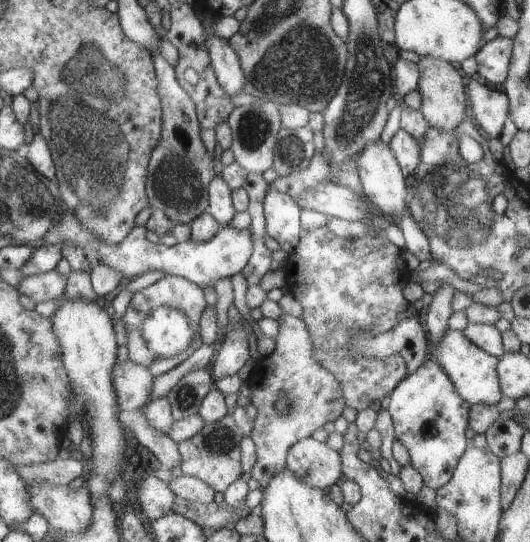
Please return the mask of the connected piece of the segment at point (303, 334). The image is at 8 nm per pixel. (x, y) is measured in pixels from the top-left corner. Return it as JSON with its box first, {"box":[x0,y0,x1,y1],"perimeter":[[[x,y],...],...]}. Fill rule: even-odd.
{"box":[247,314,345,488],"perimeter":[[[285,314],[277,322],[278,332],[275,336],[272,352],[259,359],[257,366],[250,372],[247,381],[247,386],[251,390],[250,400],[256,408],[256,417],[249,435],[255,447],[256,461],[247,477],[253,478],[259,484],[259,488],[267,486],[267,482],[279,470],[285,468],[286,452],[295,442],[310,437],[315,430],[323,428],[325,423],[333,422],[341,416],[341,412],[345,408],[341,385],[328,370],[325,370],[319,362],[315,362],[315,358],[312,357],[311,338],[309,338],[309,332],[302,319]],[[283,394],[287,398],[287,414],[277,414],[275,412],[275,400]]]}

